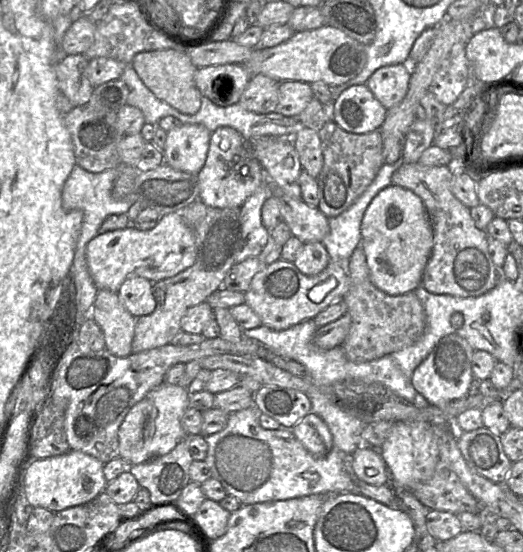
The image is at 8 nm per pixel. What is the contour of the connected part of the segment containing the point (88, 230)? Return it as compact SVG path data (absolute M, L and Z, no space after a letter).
M77 164L73 167L69 177L62 188L62 205L66 210L78 209L83 212L83 222L80 230L80 234L76 243L74 252L74 258L70 267L70 279L71 272L76 272L76 267L81 266L82 258L86 265L86 247L87 244L98 235L98 231L103 221L113 214L126 214L132 204L136 201L136 194L133 191L127 197L116 200L112 197L111 191L115 180L119 176L120 167L110 168L103 172L92 173Z

